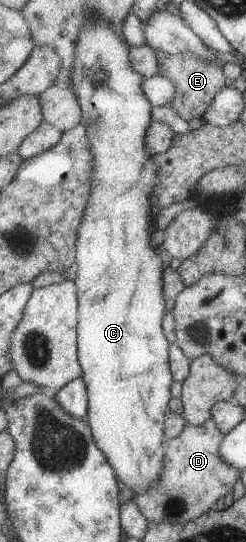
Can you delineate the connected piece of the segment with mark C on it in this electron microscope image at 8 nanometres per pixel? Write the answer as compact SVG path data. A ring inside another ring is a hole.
M98 17L86 25L84 32L81 34L78 50L76 53L76 64L74 65L73 81L74 92L79 96L79 103L83 110L83 123L87 126L89 141L92 143L92 150L96 157L96 172L94 173L94 190L88 205L77 240L77 279L78 292L80 296L80 316L81 321L78 327L78 354L79 361L82 365L84 374L83 378L87 382L90 410L87 422L91 426L93 435L96 438L97 445L109 458L111 465L117 472L118 479L125 486L133 490L135 494L139 491L146 491L164 472L165 450L165 420L168 416L169 402L171 402L171 386L173 386L174 375L170 368L170 347L171 342L167 340L163 332L163 318L167 313L166 301L164 298L164 270L161 256L155 252L155 247L151 246L151 232L153 231L152 223L149 222L149 206L156 187L160 183L160 166L153 162L152 153L148 152L146 136L150 128L151 110L153 106L144 94L144 77L133 70L129 54L131 46L128 46L123 37L104 20L104 17Z

